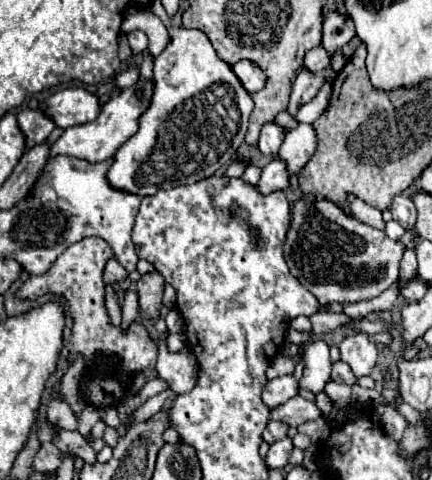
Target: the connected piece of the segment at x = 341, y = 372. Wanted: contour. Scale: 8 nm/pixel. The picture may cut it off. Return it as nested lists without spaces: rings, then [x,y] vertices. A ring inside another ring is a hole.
[[[335,361],[335,363],[333,363],[331,379],[333,379],[333,381],[337,381],[337,383],[351,385],[351,387],[357,383],[357,377],[355,377],[355,375],[353,375],[353,371],[349,369],[349,365],[345,365],[345,361]]]

